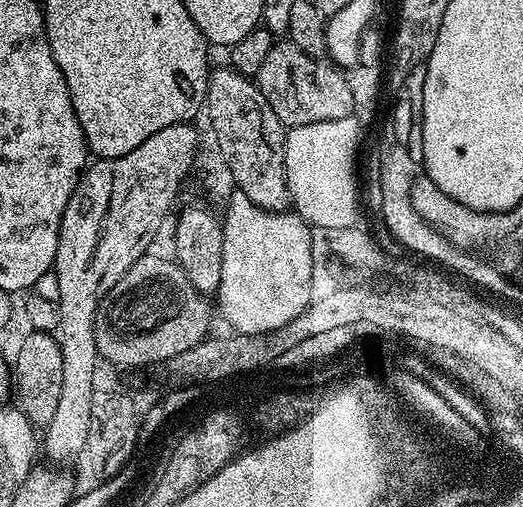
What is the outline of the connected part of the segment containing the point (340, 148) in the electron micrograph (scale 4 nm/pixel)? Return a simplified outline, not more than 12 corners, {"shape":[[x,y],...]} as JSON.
{"shape":[[360,119],[286,130],[290,204],[304,221],[354,216]]}

